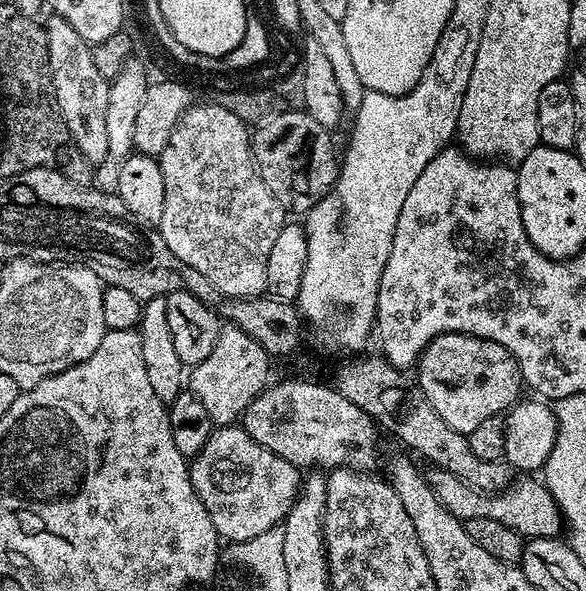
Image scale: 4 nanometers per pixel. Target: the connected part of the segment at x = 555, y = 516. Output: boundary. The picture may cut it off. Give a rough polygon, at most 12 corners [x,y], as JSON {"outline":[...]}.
{"outline":[[444,470],[429,481],[460,520],[492,518],[527,540],[564,533],[538,477],[480,492]]}

